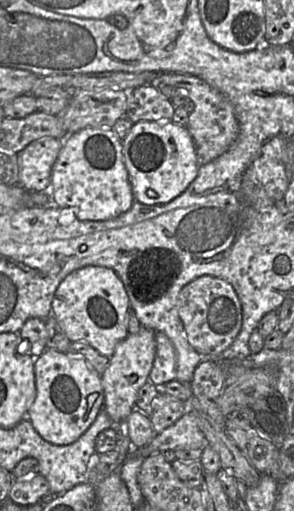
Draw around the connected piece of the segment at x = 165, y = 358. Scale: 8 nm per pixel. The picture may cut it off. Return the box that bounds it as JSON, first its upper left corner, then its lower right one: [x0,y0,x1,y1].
[149,332,176,387]

